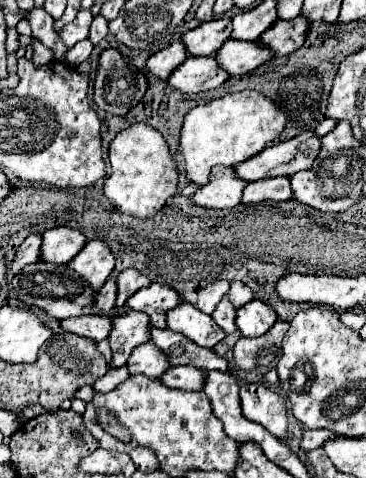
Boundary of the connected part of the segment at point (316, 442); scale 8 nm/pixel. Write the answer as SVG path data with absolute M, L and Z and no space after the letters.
M305 429L303 431L303 437L301 437L301 449L311 451L315 447L321 447L331 437L335 437L335 435L331 431L327 431L327 429L317 429L317 431L307 431Z

